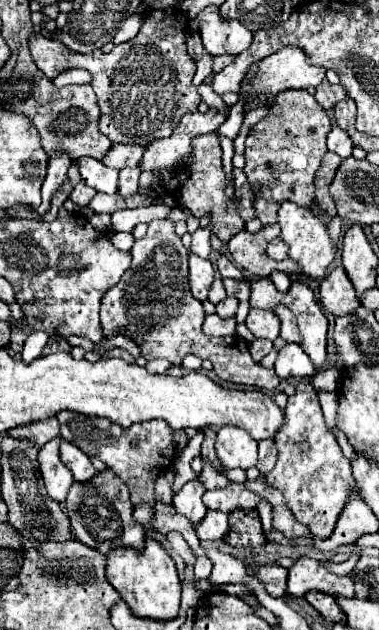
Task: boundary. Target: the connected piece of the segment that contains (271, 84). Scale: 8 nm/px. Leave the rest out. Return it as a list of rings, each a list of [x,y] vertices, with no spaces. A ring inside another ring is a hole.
[[[284,47],[272,55],[268,55],[266,59],[262,59],[258,63],[258,69],[252,73],[249,81],[243,81],[240,91],[244,95],[244,104],[252,103],[252,101],[262,101],[262,107],[272,107],[274,103],[270,103],[270,97],[276,99],[276,95],[284,89],[306,89],[308,85],[312,87],[318,87],[320,81],[324,79],[326,75],[326,69],[322,67],[312,67],[308,61],[306,61],[306,55],[302,49],[298,47]]]

